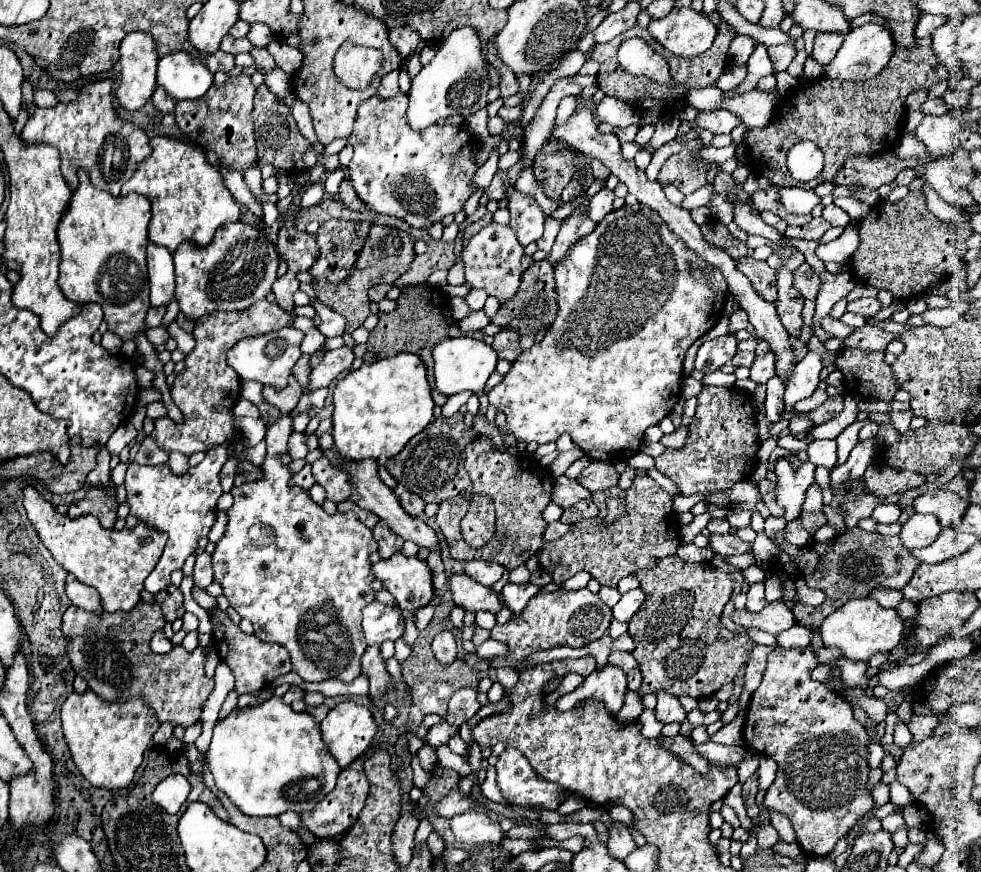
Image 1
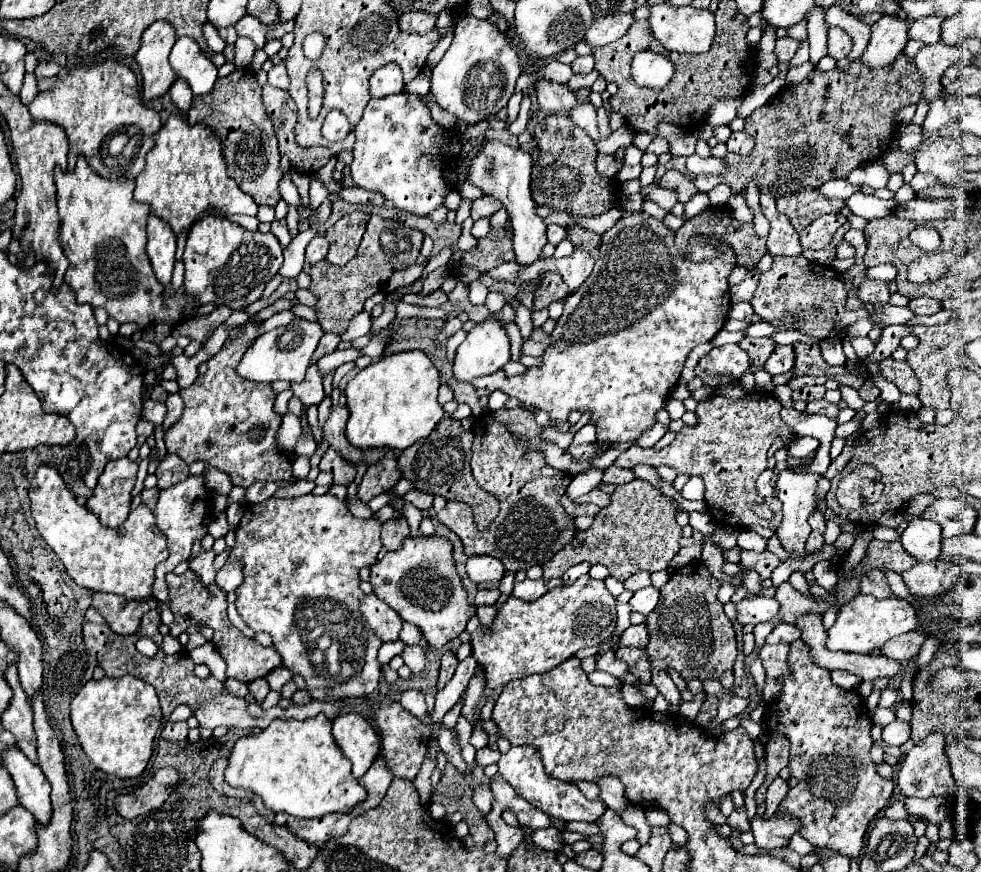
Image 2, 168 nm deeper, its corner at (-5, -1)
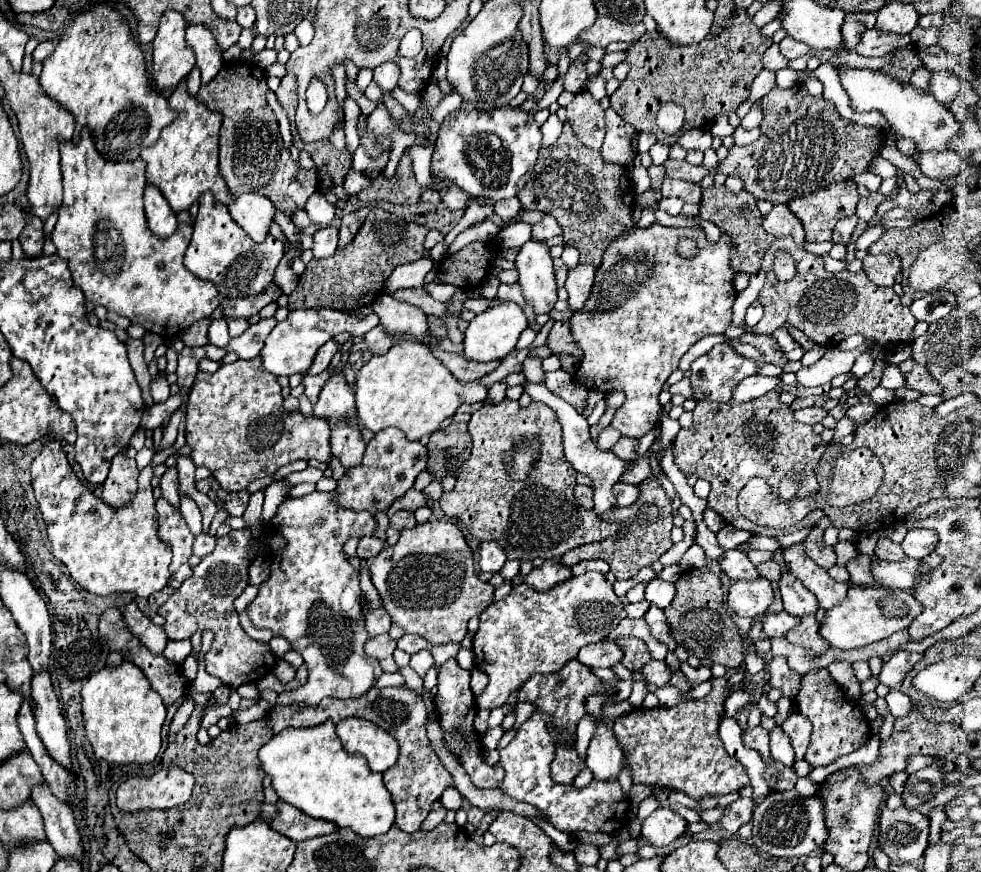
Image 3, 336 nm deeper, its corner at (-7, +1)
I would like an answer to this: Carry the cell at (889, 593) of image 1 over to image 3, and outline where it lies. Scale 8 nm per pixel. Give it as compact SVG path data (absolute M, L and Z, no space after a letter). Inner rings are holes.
M856 556L846 564L846 570L850 572L850 580L856 586L868 586L874 582L874 576L870 574L870 556Z

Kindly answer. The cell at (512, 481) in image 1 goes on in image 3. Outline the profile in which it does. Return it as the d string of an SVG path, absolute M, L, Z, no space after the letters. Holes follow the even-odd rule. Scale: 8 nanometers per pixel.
M502 400L500 404L484 404L478 412L472 414L472 420L468 422L468 432L472 436L472 454L468 462L460 468L460 474L456 478L456 486L452 492L442 494L440 498L440 508L444 510L444 516L450 520L456 520L466 526L466 530L472 534L474 540L478 542L488 542L494 540L500 544L500 548L506 552L508 560L534 560L534 558L560 558L564 552L588 544L588 542L598 542L602 538L608 538L616 534L618 526L614 522L604 522L600 520L594 512L584 510L572 490L576 486L576 470L568 466L564 460L562 452L562 426L558 422L556 412L550 410L544 402L532 402L528 408L520 408L516 400ZM524 440L538 440L538 460L534 462L534 470L530 470L526 480L514 480L510 472L506 470L504 460L510 458L520 442Z

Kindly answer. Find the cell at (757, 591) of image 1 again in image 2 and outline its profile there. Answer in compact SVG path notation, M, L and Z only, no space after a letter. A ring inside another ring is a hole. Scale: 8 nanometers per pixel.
M742 568L742 572L744 572L744 586L748 588L748 592L750 592L750 596L754 596L754 594L758 594L760 590L762 590L762 578L758 576L758 572L752 572L750 568Z

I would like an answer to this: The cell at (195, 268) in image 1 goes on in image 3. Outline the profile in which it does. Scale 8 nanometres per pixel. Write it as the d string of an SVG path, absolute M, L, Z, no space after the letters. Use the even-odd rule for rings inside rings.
M202 194L200 198L200 212L194 222L194 234L190 246L184 256L184 266L198 276L200 280L208 280L216 286L222 298L236 298L224 300L224 316L236 318L250 318L258 314L266 304L278 300L282 290L276 284L270 284L274 278L274 270L284 254L284 244L276 240L272 234L264 242L254 242L230 216L228 208L214 200L212 194ZM270 284L270 286L268 286ZM268 286L268 288L266 288ZM266 288L266 292L264 292ZM264 292L264 294L260 294ZM258 294L258 296L256 296ZM252 296L252 298L246 298Z

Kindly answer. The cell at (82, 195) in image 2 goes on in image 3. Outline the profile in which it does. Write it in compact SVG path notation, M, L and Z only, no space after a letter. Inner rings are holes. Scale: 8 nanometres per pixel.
M82 130L78 146L72 142L60 144L60 164L64 200L52 242L56 254L66 258L74 286L84 292L88 302L126 316L132 324L160 336L178 336L216 310L220 304L216 288L196 278L182 264L192 226L184 224L184 228L176 230L176 234L182 234L182 240L176 234L160 240L148 230L142 206L146 186L144 160L104 162L96 154L88 130Z

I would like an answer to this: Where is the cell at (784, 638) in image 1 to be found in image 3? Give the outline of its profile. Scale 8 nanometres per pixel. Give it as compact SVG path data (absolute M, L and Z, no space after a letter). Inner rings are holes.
M786 612L780 614L770 614L764 618L764 626L766 626L766 636L768 638L784 638L794 626L798 626L800 620L792 618Z

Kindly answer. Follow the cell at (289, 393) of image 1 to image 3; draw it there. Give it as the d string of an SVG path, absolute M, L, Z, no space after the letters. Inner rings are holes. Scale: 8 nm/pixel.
M324 370L322 374L318 374L318 376L312 376L312 374L304 374L304 378L302 378L302 384L304 384L304 394L308 396L308 400L312 402L312 404L316 404L318 402L318 394L320 394L320 390L322 390L322 386L326 384L326 380L328 380L328 372Z

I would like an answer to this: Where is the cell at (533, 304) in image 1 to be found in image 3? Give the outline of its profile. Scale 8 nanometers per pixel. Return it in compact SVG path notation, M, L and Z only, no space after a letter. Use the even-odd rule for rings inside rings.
M556 258L556 260L554 260L554 274L556 274L556 286L562 288L564 282L566 282L566 274L568 274L568 268L566 268L566 264L562 262L562 258Z

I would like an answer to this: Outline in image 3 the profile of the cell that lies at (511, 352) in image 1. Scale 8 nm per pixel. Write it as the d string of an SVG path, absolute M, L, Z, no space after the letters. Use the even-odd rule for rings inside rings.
M554 322L552 330L548 334L548 348L556 356L560 356L560 354L570 354L570 356L577 356L578 358L582 356L580 348L572 342L568 322Z

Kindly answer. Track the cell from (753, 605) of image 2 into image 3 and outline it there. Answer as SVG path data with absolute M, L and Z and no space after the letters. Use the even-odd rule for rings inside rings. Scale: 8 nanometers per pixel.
M766 578L754 582L732 582L728 592L728 608L738 616L756 618L774 602L774 592Z

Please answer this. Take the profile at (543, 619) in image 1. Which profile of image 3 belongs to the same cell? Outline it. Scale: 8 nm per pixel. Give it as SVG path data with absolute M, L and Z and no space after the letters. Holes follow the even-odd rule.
M600 572L572 576L570 580L554 586L548 592L536 592L524 584L516 586L504 600L494 602L480 614L480 628L476 632L472 650L476 650L476 668L488 676L488 686L484 694L476 700L478 708L492 710L502 706L508 700L508 696L514 690L518 690L520 684L524 684L532 674L558 672L568 660L578 656L580 648L602 642L618 626L622 618L626 618L624 604L614 594L612 584Z

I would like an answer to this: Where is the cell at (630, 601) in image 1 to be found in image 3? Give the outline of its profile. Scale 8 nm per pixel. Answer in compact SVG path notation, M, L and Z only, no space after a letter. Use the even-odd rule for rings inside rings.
M650 580L644 592L644 600L648 600L654 606L666 608L674 598L674 584L664 580Z

